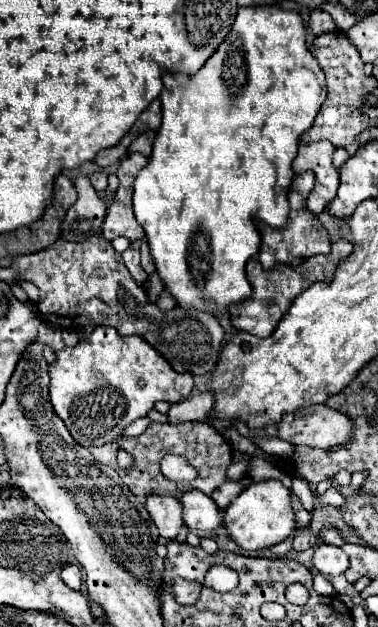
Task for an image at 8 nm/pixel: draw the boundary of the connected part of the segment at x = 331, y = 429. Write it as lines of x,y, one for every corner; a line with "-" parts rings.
306,406
304,410
296,410
292,414
286,414
282,418
282,422
278,424
278,436
294,446
304,444
310,448
322,448
322,450
330,450
334,446
342,446
348,442
348,438
352,438
352,430
354,430
354,422
350,416
342,414
340,410
332,410
328,406

